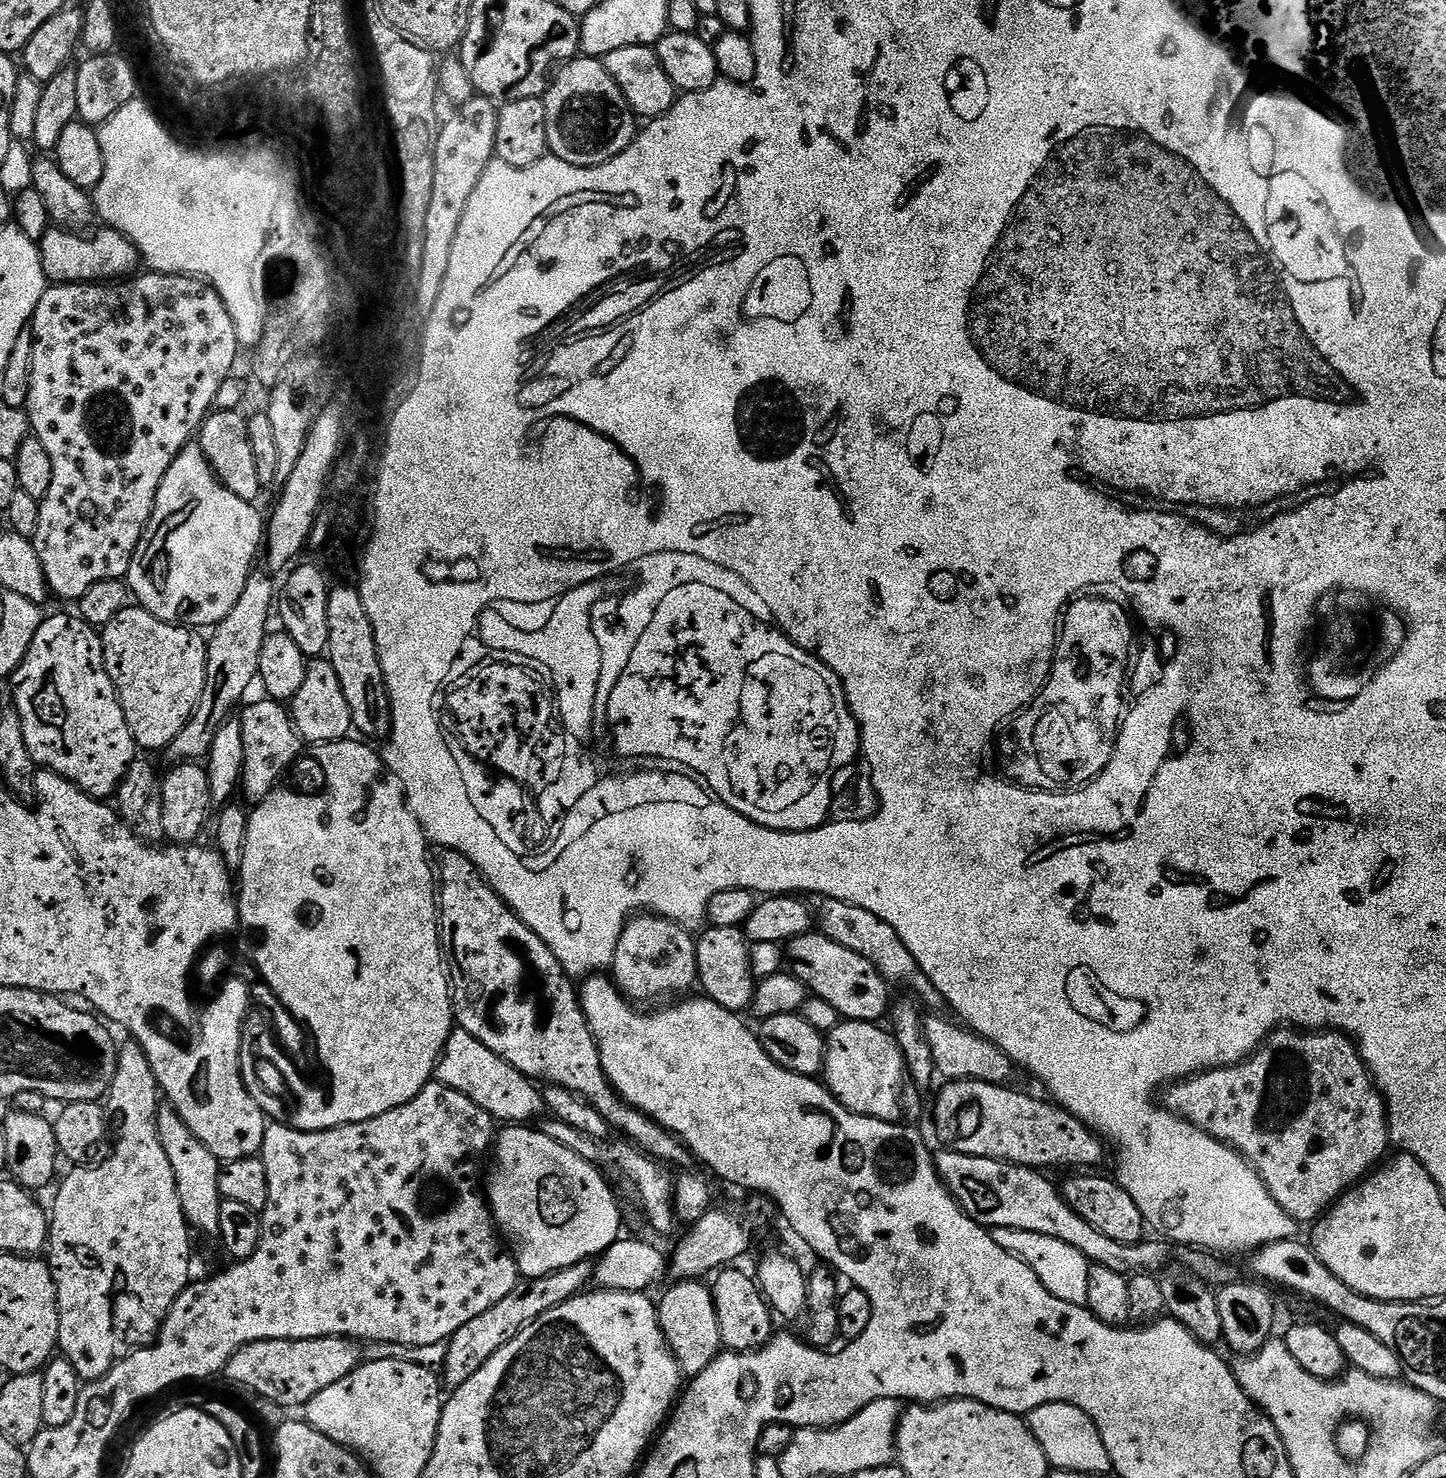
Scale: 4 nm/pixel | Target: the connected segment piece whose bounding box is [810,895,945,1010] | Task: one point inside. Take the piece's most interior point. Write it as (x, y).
(849, 925)

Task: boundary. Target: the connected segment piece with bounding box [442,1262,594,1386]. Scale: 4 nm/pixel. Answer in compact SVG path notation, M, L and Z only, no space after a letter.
M585 1262L566 1266L545 1276L521 1279L514 1286L514 1290L510 1290L510 1294L502 1298L502 1302L494 1302L494 1306L490 1306L490 1310L484 1311L483 1314L478 1314L478 1318L470 1318L470 1322L466 1322L466 1326L459 1328L447 1341L447 1352L442 1367L443 1379L447 1383L449 1380L449 1385L455 1386L466 1382L470 1374L478 1374L485 1362L498 1350L502 1350L502 1346L506 1346L506 1342L515 1338L527 1324L554 1310L554 1306L581 1295L589 1287L593 1276L593 1265Z

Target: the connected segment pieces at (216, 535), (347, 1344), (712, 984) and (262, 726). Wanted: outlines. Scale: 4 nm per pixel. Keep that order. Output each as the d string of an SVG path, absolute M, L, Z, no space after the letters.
M189 446L181 450L174 458L172 465L166 470L166 474L158 486L158 490L156 491L156 505L152 511L152 516L148 519L148 527L145 528L140 545L136 547L136 552L132 556L132 565L128 571L126 583L131 595L134 597L135 603L150 614L154 614L154 618L158 618L167 624L187 626L193 630L208 630L220 624L222 618L226 618L226 614L230 614L230 610L234 610L238 598L242 598L242 590L246 586L250 573L253 571L252 562L256 558L256 550L260 544L262 546L262 539L266 532L265 517L263 515L260 517L259 510L252 507L256 506L240 500L234 493L225 488L199 446Z
M327 1336L309 1340L262 1340L237 1348L228 1360L223 1375L236 1384L253 1388L264 1400L284 1408L303 1409L326 1386L342 1382L362 1363L361 1345L351 1338Z
M705 927L701 936L695 937L698 974L696 975L703 995L718 1002L726 1010L737 1014L749 1011L752 993L756 990L757 977L752 975L752 949L743 927Z
M263 698L257 704L252 704L244 713L238 716L240 722L240 747L242 749L242 792L252 799L252 802L259 802L273 788L281 783L280 775L295 762L299 761L300 748L302 749L302 741L296 734L296 729L292 726L292 718L289 711L281 701L275 698Z

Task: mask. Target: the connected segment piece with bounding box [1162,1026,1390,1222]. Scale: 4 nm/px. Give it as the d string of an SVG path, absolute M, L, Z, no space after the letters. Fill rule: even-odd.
M1292 1026L1278 1028L1269 1035L1259 1050L1253 1052L1242 1063L1231 1064L1229 1068L1210 1068L1206 1072L1189 1076L1188 1079L1171 1085L1163 1093L1163 1096L1162 1104L1167 1111L1173 1112L1176 1116L1181 1116L1183 1120L1189 1120L1190 1123L1201 1128L1206 1134L1210 1134L1216 1140L1229 1144L1236 1149L1260 1175L1264 1185L1270 1190L1274 1202L1278 1202L1278 1206L1282 1210L1286 1210L1286 1214L1290 1214L1290 1218L1294 1218L1298 1222L1319 1220L1329 1208L1333 1207L1343 1197L1347 1189L1365 1179L1385 1159L1384 1151L1390 1148L1388 1105L1384 1103L1384 1096L1380 1093L1380 1089L1376 1087L1371 1072L1364 1064L1364 1059L1360 1056L1360 1049L1357 1048L1356 1041L1351 1036L1345 1036L1339 1030L1319 1032L1316 1030L1297 1030Z

